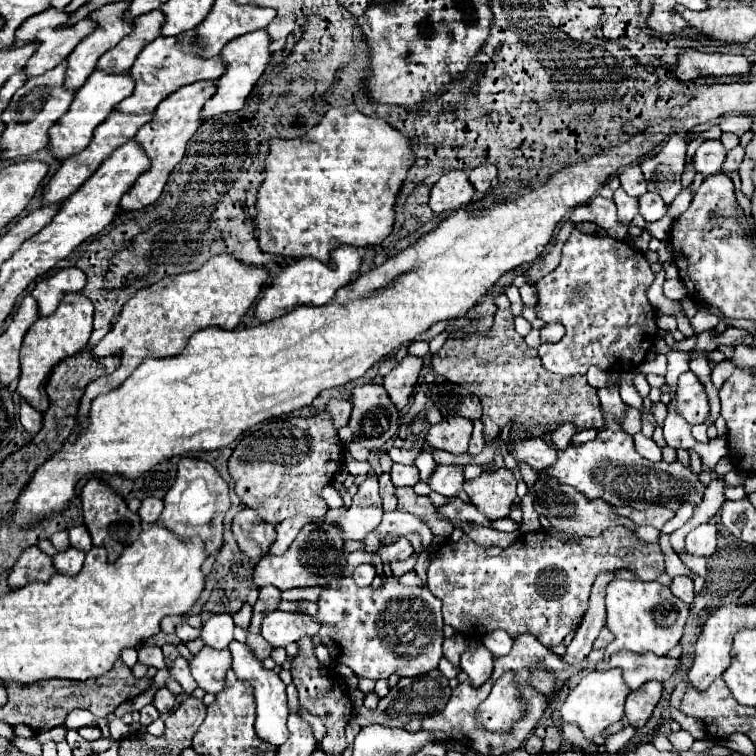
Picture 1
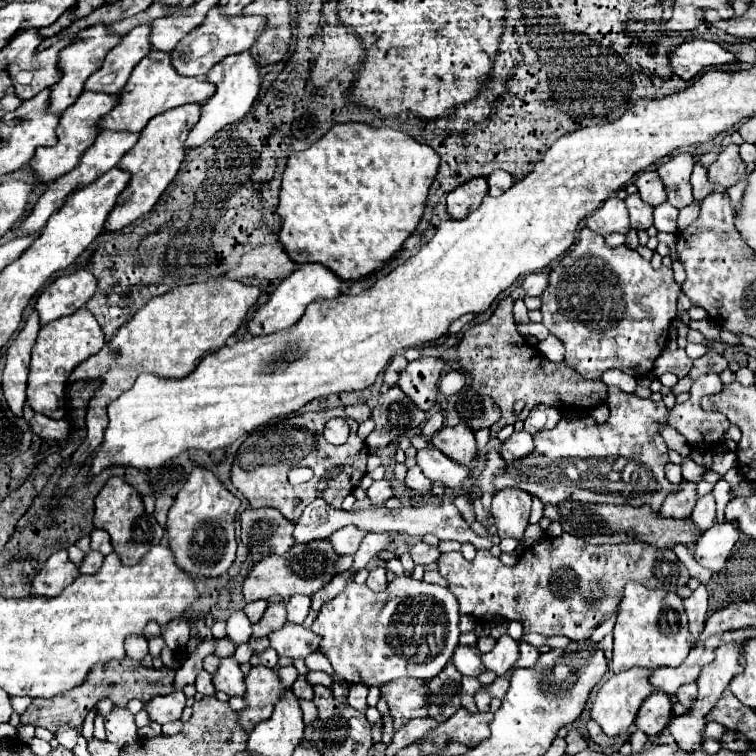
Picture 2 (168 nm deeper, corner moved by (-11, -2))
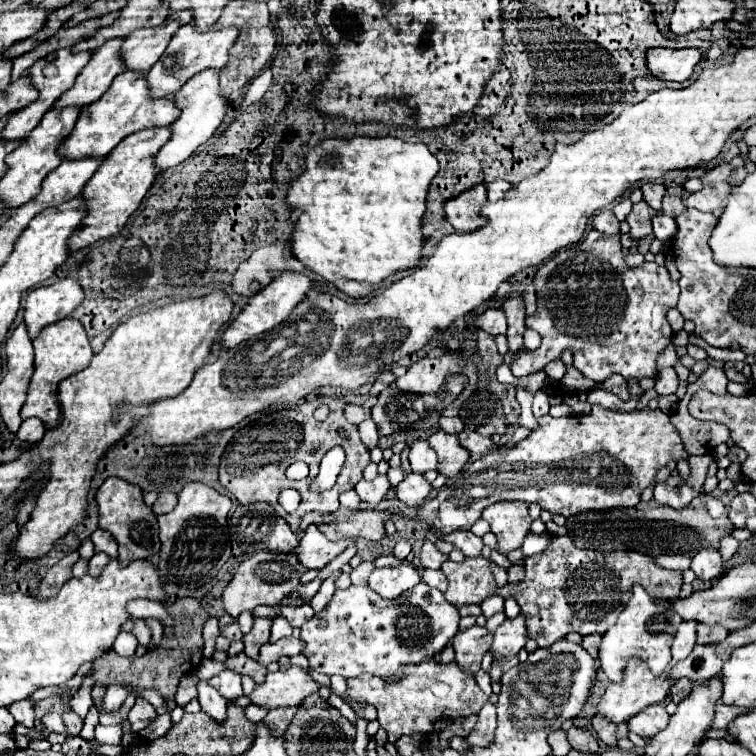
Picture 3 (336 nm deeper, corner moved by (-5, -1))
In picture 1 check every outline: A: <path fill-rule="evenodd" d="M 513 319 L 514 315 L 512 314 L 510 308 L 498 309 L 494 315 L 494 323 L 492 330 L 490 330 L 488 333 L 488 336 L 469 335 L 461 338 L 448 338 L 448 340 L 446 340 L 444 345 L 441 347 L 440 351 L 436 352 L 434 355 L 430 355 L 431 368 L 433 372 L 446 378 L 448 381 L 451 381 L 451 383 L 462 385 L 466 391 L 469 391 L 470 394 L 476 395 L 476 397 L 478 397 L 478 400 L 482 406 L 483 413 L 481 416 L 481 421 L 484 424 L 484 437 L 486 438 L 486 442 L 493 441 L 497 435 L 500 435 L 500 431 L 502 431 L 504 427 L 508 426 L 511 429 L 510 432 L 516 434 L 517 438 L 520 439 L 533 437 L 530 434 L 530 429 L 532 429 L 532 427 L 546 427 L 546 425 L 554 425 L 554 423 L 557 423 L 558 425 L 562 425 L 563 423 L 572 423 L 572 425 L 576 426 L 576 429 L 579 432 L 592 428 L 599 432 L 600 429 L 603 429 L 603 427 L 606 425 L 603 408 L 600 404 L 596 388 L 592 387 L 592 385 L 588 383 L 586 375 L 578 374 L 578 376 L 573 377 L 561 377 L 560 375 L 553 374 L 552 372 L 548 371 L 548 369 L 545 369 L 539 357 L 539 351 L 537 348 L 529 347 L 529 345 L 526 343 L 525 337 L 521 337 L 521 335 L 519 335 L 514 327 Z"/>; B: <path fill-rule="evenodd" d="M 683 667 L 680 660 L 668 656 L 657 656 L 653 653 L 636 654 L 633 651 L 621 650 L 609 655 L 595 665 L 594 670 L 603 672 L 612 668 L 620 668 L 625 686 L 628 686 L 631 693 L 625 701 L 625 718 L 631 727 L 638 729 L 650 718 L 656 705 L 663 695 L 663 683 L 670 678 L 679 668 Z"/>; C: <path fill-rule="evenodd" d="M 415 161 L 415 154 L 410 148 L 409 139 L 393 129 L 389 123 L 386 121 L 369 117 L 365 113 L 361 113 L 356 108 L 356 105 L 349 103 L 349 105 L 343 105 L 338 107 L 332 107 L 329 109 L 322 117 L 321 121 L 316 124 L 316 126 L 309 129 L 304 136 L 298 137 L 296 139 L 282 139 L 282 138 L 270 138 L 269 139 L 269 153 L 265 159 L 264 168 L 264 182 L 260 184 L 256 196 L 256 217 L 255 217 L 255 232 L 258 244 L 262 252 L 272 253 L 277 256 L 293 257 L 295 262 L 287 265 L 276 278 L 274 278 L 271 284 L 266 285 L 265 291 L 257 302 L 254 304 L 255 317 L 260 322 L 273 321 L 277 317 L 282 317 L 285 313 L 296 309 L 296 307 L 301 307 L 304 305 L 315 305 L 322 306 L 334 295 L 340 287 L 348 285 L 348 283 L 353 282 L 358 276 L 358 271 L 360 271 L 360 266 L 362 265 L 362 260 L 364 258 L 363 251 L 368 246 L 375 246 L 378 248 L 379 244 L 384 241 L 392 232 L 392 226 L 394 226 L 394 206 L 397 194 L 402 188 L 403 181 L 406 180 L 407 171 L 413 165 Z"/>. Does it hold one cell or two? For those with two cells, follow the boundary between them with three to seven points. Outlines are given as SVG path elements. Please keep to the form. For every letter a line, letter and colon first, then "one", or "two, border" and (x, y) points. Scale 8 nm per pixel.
A: one
B: two, border (662, 683), (658, 680), (647, 680), (631, 692)
C: two, border (362, 249), (342, 244), (329, 253), (326, 261), (313, 256), (296, 259)

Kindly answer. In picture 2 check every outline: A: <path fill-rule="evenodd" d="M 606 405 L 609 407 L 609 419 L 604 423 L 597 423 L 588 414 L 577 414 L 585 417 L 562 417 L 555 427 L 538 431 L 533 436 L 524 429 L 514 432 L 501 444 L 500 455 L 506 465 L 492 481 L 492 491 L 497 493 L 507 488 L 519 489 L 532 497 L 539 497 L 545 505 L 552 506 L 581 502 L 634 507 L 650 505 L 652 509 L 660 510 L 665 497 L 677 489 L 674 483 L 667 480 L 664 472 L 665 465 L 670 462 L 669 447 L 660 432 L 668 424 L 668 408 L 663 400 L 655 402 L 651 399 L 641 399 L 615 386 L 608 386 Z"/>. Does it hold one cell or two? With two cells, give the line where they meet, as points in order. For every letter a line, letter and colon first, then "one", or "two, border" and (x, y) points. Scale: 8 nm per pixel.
A: two, border (533, 436), (531, 450), (506, 464)

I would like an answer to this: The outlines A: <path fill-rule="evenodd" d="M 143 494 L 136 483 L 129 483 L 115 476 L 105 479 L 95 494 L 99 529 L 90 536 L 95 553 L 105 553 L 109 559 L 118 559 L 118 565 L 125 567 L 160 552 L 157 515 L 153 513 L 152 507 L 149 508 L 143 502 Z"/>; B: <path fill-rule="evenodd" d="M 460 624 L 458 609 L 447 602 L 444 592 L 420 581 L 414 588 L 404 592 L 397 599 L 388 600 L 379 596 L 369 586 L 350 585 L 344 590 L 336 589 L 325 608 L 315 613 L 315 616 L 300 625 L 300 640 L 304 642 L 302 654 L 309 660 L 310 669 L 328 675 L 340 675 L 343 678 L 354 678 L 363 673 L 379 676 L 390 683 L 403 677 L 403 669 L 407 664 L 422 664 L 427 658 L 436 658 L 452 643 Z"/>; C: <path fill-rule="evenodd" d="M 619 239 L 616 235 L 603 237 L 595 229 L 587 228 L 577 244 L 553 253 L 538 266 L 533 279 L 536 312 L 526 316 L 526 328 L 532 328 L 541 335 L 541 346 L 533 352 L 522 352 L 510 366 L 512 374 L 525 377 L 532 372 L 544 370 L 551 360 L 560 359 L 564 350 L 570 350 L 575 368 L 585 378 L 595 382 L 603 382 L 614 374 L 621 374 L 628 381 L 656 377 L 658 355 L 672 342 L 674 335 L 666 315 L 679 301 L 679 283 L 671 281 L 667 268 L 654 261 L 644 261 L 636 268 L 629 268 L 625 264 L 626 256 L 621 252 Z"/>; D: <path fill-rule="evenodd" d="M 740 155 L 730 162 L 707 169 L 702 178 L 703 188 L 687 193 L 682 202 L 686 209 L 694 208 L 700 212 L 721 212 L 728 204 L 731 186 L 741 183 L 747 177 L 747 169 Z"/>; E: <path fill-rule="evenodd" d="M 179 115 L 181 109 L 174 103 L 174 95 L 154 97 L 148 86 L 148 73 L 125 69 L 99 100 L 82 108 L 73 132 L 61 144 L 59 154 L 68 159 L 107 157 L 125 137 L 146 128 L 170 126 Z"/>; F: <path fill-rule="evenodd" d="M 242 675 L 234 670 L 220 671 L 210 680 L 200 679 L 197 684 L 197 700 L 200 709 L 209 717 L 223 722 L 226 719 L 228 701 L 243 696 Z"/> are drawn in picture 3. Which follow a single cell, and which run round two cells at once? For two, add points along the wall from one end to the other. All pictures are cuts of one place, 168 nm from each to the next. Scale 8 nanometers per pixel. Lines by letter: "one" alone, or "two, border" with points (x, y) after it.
A: two, border (99, 528), (105, 529), (116, 542), (118, 558)
B: one
C: one
D: one
E: one
F: two, border (208, 680), (217, 691), (227, 701)

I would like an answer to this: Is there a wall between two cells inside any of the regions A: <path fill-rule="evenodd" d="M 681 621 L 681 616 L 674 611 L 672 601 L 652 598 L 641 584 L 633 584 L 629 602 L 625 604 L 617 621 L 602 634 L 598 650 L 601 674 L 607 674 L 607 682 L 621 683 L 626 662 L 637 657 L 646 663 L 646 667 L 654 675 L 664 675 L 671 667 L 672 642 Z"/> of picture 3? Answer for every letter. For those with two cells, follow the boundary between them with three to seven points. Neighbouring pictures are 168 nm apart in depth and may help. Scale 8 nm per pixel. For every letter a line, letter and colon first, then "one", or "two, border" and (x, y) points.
A: one

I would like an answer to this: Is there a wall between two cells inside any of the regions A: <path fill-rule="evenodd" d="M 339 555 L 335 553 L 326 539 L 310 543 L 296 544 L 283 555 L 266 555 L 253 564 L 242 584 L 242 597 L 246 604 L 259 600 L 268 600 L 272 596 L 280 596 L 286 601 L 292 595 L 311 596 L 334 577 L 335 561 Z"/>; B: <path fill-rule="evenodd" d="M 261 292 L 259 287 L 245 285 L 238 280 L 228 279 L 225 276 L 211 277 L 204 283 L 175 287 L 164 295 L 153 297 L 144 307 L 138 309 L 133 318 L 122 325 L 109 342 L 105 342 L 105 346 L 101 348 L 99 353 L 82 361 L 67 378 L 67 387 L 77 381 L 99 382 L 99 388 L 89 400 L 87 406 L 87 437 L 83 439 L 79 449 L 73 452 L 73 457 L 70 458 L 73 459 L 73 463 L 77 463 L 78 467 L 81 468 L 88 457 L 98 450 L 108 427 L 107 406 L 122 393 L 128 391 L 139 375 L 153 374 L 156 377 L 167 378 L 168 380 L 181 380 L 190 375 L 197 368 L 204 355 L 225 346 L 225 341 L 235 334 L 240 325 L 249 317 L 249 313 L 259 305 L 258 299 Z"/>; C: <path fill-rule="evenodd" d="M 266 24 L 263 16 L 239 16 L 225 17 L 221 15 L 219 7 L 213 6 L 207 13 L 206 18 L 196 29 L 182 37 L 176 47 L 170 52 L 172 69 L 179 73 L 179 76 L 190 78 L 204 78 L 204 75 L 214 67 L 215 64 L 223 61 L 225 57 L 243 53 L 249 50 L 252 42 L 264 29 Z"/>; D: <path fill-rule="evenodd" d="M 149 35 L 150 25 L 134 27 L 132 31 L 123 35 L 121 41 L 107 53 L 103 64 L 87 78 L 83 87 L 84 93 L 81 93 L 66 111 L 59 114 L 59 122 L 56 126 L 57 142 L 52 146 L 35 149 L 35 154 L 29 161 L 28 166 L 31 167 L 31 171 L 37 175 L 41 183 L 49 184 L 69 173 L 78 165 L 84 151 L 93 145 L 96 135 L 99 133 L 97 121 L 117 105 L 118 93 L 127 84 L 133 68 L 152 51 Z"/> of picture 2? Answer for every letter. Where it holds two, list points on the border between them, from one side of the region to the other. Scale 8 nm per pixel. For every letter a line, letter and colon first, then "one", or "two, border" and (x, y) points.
A: one
B: one
C: one
D: two, border (84, 91), (91, 90), (106, 94), (111, 93), (117, 96)

